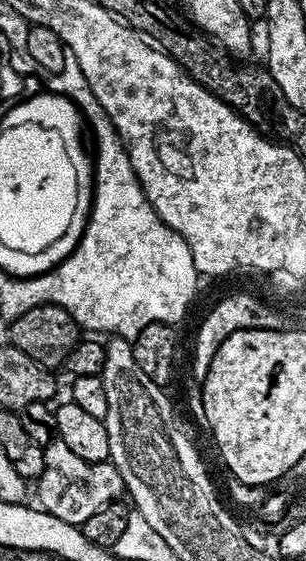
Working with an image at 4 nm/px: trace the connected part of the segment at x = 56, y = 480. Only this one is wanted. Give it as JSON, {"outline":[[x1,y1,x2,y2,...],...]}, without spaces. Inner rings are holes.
{"outline":[[54,441,45,448,45,468,35,487,40,510,59,517,59,521,80,525,87,521,87,517,99,513,99,509,120,500,125,491,125,482,112,462,88,463,83,461,83,457,75,457,65,443]]}

